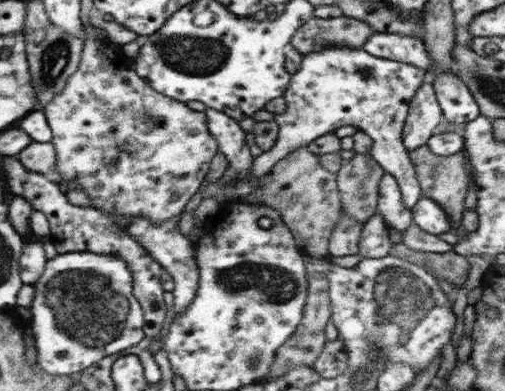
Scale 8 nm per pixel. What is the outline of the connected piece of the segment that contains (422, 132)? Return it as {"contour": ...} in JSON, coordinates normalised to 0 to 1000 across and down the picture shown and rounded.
{"contour":[[[851,205],[838,207],[810,263],[798,330],[798,363],[812,384],[840,371],[859,345],[877,289]]]}

